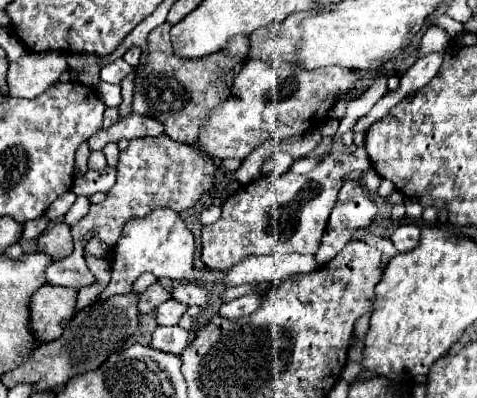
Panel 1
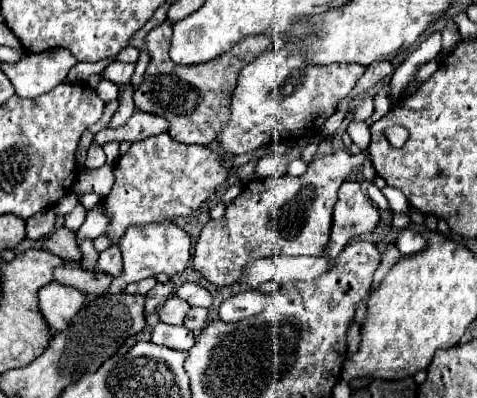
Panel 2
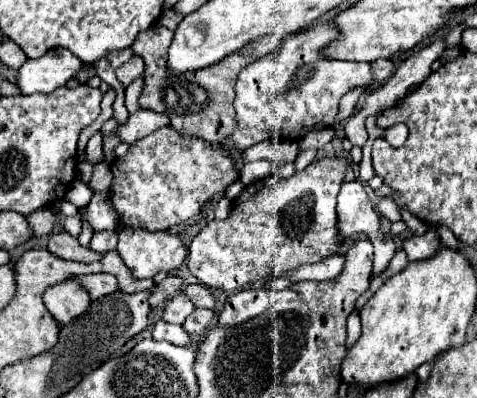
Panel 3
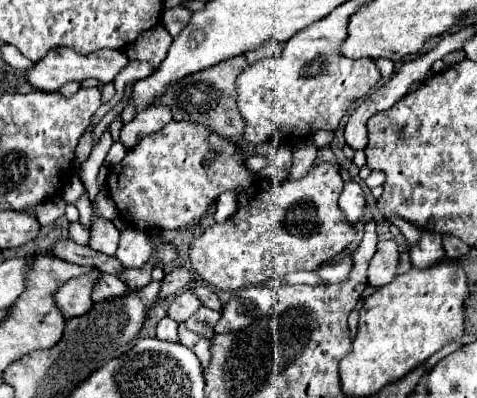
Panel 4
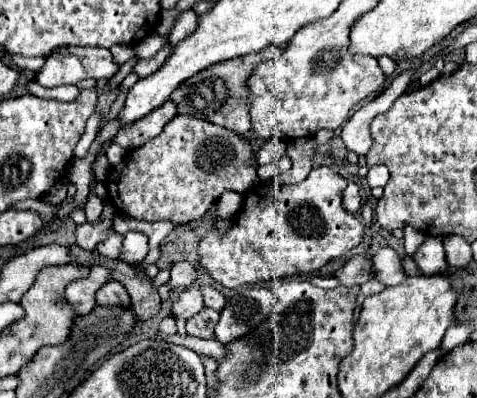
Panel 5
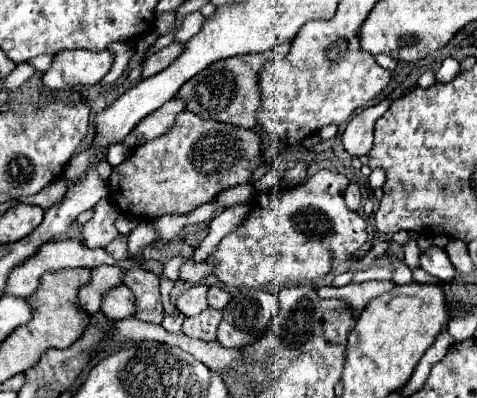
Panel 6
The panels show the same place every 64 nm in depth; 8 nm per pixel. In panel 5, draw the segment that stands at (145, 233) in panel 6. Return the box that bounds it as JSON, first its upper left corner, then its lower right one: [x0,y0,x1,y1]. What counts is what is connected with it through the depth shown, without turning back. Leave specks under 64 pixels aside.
[120,232,148,264]

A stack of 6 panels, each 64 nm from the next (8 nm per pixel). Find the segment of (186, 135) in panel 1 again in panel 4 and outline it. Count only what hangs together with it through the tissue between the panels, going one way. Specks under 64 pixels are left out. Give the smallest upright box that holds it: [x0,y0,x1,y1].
[126,24,282,140]

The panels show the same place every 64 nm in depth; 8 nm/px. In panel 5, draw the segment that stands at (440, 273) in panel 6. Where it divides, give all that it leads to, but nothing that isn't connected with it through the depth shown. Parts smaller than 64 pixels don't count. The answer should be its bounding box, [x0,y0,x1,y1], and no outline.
[414,236,448,274]

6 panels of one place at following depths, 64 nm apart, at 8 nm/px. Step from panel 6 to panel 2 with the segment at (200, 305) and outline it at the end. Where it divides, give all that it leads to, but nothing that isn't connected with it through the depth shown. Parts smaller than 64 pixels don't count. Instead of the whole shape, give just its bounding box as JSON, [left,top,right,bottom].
[158,296,190,324]

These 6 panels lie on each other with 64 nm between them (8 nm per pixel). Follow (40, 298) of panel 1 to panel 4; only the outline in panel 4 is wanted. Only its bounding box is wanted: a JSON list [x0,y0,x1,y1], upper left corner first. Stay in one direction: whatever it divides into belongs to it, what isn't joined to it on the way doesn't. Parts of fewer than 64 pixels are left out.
[52,270,100,320]

